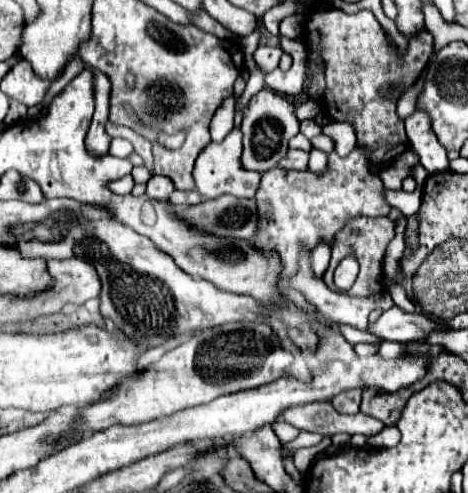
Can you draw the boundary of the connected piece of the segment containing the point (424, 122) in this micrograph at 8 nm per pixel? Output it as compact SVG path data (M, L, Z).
M416 110L406 120L406 134L410 140L410 146L420 156L420 164L430 172L444 172L448 170L448 158L444 146L438 144L438 138L432 134L430 116L424 110Z

